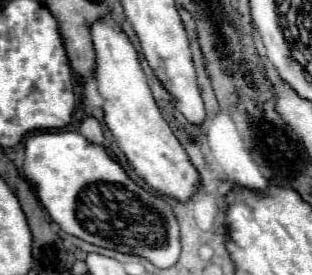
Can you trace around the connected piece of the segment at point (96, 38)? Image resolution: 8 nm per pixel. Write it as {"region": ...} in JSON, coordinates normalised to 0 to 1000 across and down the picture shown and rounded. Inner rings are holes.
{"region":[[[340,65],[308,73],[288,95],[288,124],[308,189],[301,276],[314,335],[333,356],[333,444],[353,465],[378,538],[404,560],[417,604],[449,633],[449,647],[462,647],[468,669],[481,669],[481,684],[583,735],[603,727],[635,691],[635,625],[519,429],[474,320],[429,160],[397,109],[372,109]]]}

